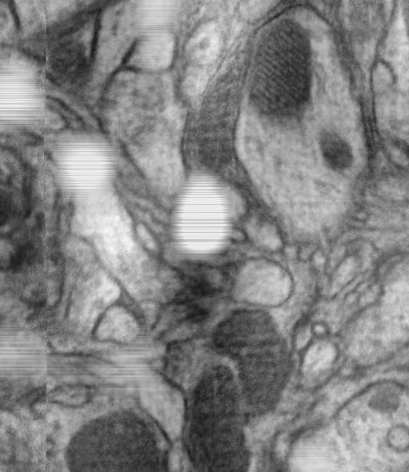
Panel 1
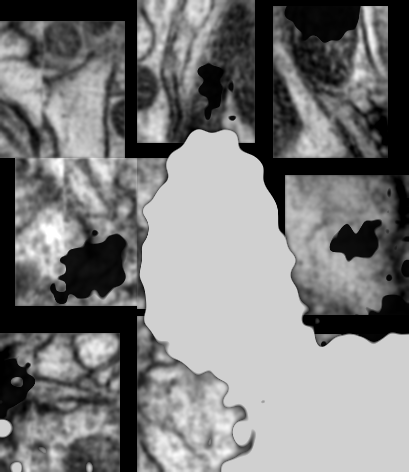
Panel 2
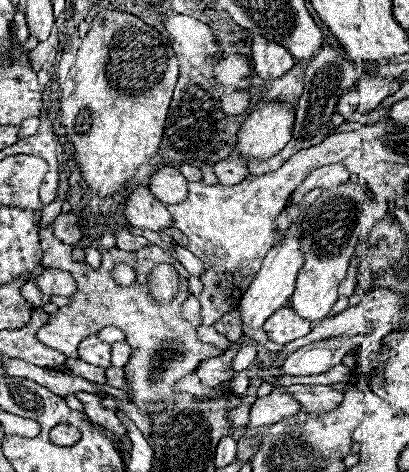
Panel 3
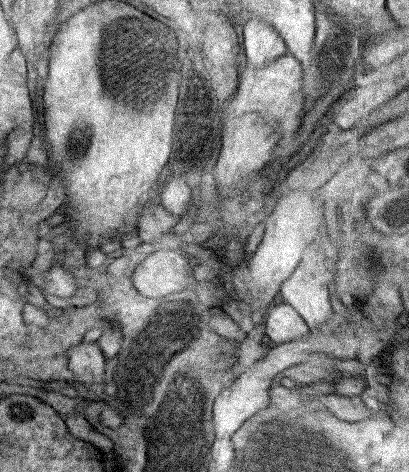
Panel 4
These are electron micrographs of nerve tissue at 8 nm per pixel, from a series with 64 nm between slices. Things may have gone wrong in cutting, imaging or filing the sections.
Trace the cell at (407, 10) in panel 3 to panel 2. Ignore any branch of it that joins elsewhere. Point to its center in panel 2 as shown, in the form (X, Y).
(12, 44)

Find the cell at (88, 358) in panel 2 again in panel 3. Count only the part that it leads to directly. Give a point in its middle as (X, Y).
(283, 329)

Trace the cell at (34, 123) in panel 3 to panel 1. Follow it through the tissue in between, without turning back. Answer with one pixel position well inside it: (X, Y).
(400, 155)

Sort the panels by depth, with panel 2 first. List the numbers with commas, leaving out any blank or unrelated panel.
2, 1, 4, 3

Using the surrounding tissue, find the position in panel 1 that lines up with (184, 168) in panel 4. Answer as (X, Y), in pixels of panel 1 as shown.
(218, 167)

